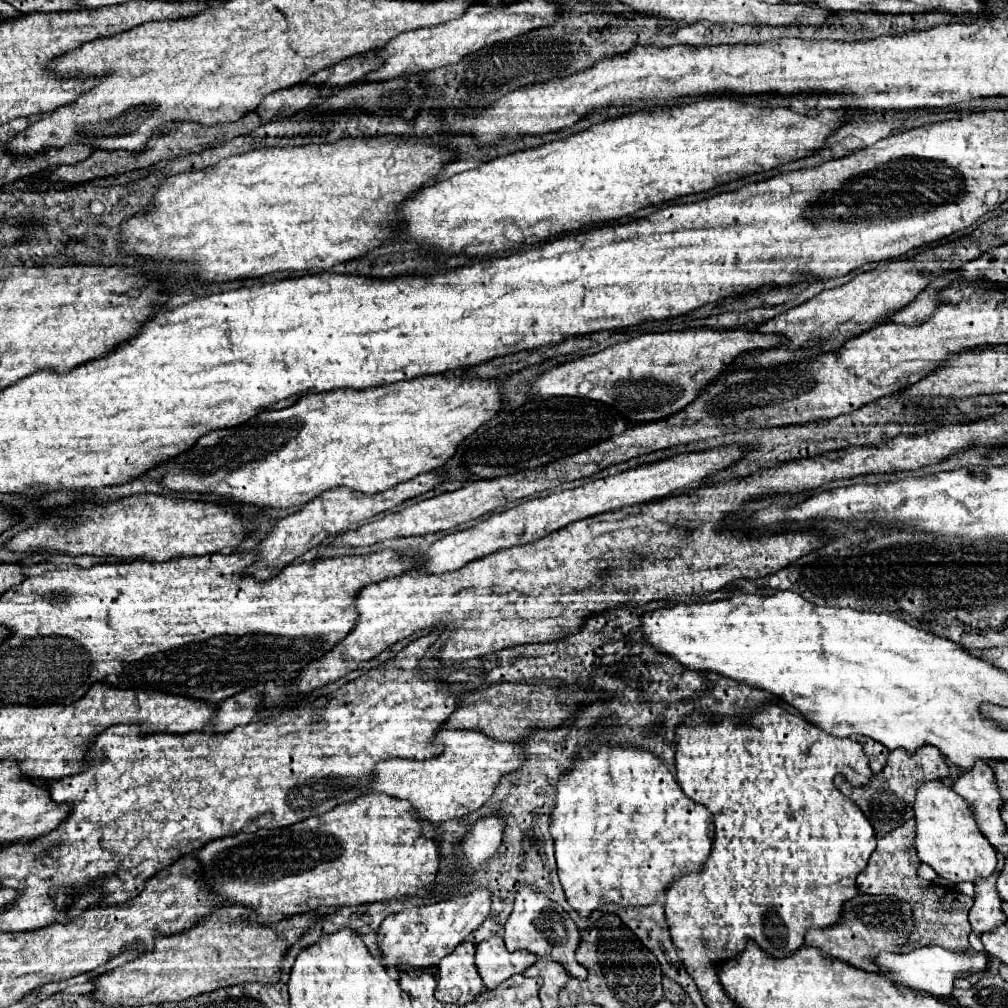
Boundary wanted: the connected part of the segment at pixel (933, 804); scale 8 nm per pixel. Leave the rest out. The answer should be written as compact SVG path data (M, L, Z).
M926 781L914 801L914 817L916 817L916 849L922 863L928 863L940 877L962 883L962 881L978 881L986 879L986 875L996 869L996 849L988 843L988 839L978 831L974 823L974 809L966 801L960 799L950 787L942 781Z

